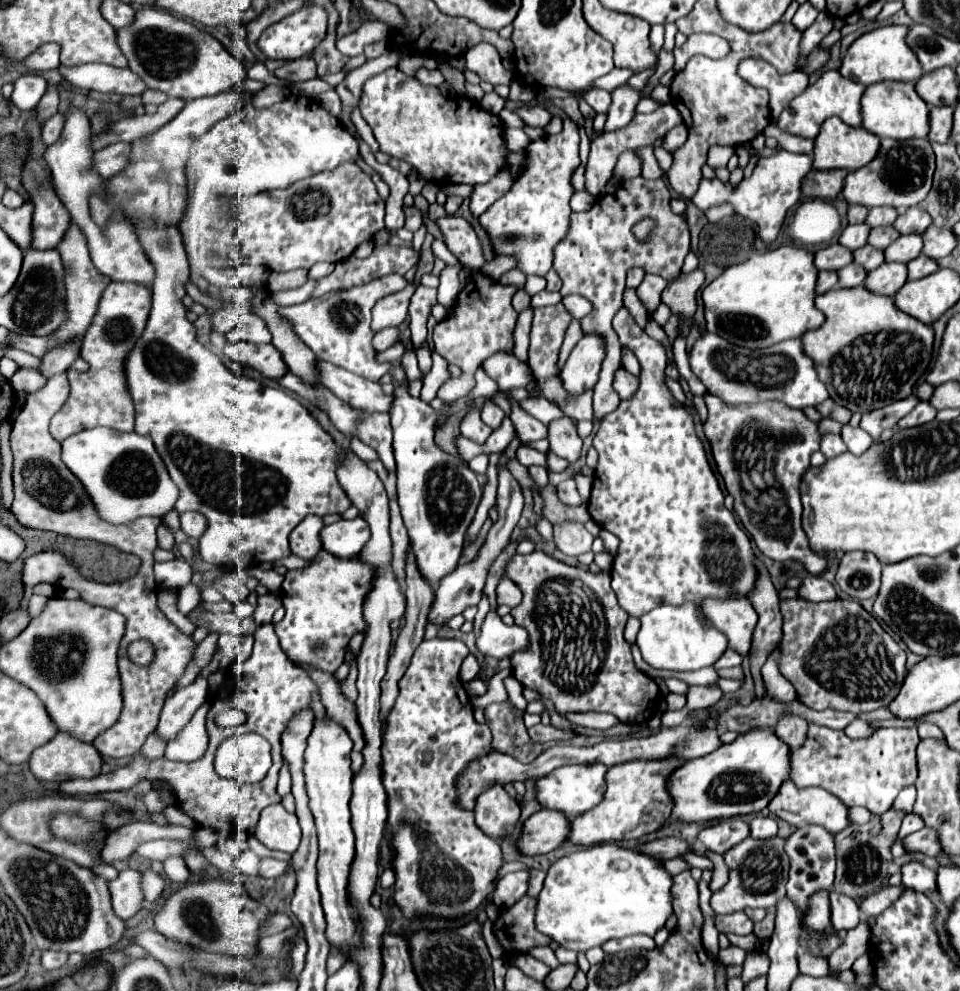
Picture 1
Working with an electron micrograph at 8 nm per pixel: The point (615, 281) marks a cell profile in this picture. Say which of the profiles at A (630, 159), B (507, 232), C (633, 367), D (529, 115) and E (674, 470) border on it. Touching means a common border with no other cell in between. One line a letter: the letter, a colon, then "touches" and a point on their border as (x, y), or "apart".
A: touches (629, 179)
B: touches (560, 240)
C: touches (621, 356)
D: apart
E: touches (613, 328)

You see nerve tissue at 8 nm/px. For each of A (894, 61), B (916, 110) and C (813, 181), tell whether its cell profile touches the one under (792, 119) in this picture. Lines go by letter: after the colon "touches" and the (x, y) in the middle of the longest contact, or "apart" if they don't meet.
A: touches (852, 78)
B: touches (860, 107)
C: apart

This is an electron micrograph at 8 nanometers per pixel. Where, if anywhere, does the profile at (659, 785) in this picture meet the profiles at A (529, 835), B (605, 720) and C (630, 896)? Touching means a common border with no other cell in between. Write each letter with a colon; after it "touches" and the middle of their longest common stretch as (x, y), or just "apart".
A: touches (569, 831)
B: apart
C: touches (600, 843)

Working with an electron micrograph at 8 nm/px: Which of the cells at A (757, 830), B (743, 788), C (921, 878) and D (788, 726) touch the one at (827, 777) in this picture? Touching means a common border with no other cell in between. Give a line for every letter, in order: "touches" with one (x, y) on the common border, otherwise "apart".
A: apart
B: touches (790, 765)
C: apart
D: touches (804, 738)

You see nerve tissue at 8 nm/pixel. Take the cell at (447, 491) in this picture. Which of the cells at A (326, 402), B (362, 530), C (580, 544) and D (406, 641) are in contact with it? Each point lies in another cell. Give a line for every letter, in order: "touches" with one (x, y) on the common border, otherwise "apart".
A: touches (392, 441)
B: apart
C: apart
D: touches (417, 567)

